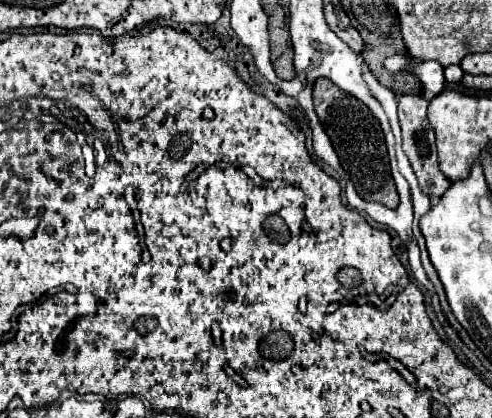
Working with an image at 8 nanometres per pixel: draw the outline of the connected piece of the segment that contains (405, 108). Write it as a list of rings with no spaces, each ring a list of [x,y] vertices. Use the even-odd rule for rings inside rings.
[[[415,94],[415,96],[401,96],[399,98],[399,124],[401,124],[401,130],[403,130],[403,152],[407,154],[409,162],[411,162],[411,168],[419,180],[419,188],[433,200],[441,198],[451,182],[445,178],[445,174],[439,170],[439,164],[437,164],[437,148],[435,148],[435,134],[429,126],[429,120],[427,120],[427,100],[421,96],[421,94]]]

